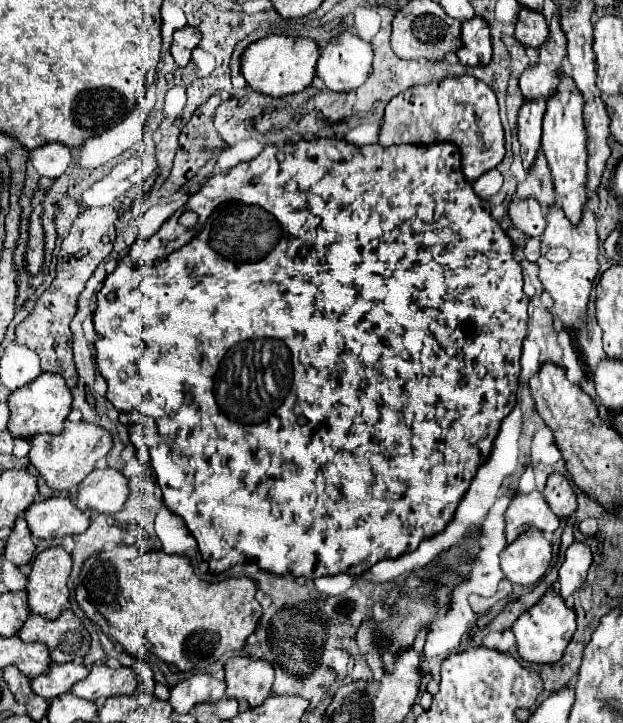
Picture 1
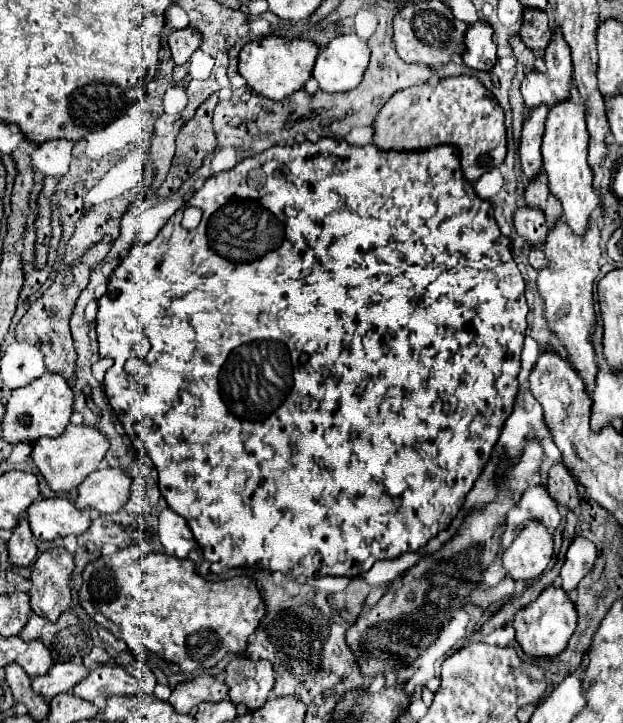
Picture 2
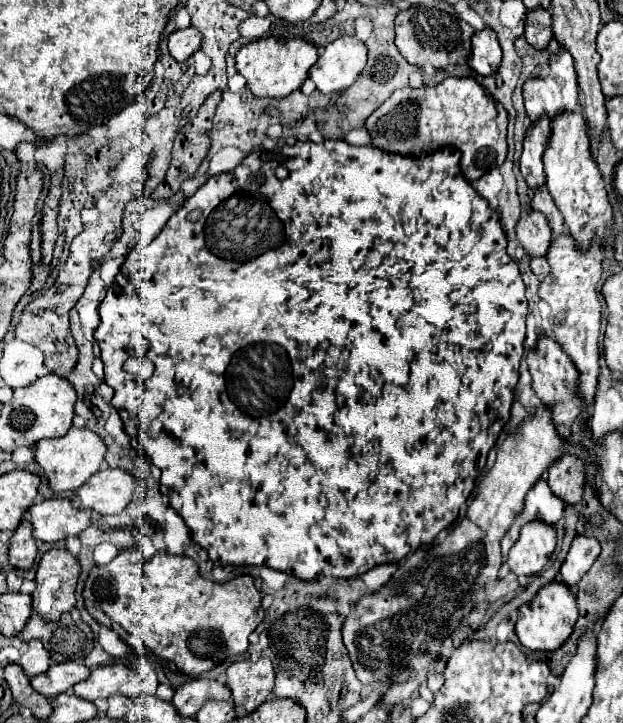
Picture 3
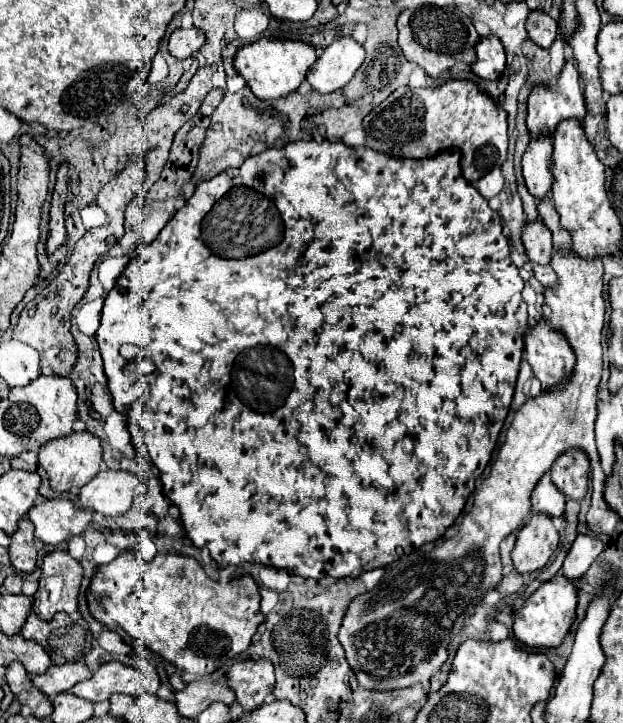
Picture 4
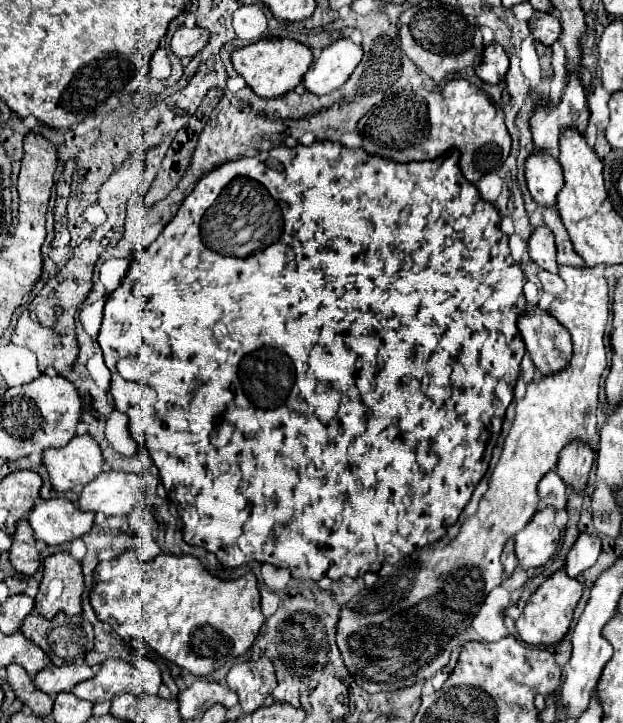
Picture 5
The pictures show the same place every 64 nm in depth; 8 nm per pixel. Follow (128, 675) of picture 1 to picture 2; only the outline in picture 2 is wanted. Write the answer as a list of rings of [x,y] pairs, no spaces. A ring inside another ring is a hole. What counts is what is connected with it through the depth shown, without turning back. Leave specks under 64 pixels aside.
[[[98,666],[82,682],[74,686],[74,694],[92,702],[96,696],[114,696],[114,694],[138,694],[138,678],[132,676],[122,666]]]

